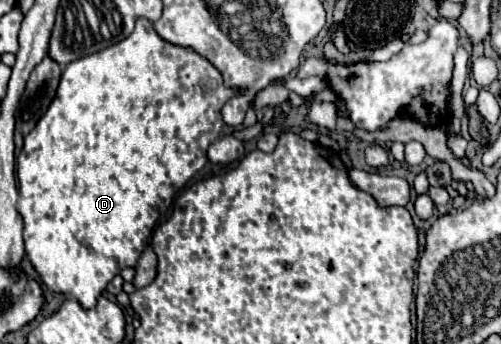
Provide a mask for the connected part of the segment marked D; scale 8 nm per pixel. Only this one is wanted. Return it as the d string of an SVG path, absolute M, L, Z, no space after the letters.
M139 19L135 25L135 31L127 39L123 39L99 53L71 61L65 67L53 103L49 105L47 113L39 119L35 129L25 137L25 145L17 157L17 181L19 181L17 211L21 213L23 223L25 223L25 229L23 229L25 251L27 251L31 265L39 273L39 279L45 283L47 289L51 289L53 293L63 293L63 295L75 299L83 309L91 309L97 305L97 297L105 291L105 285L123 267L137 265L137 259L143 253L143 249L147 247L149 237L151 237L153 227L159 221L159 217L171 207L177 191L207 163L207 147L211 145L211 141L217 141L217 137L223 129L221 107L235 93L237 93L237 89L225 87L221 73L213 65L209 65L209 61L205 57L201 57L191 47L173 45L173 43L161 39L157 35L153 23L147 19Z

